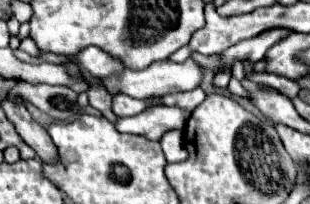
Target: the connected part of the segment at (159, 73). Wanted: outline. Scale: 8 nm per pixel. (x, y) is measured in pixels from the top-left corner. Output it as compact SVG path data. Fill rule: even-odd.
M188 58L182 64L174 64L172 60L160 60L144 70L126 70L118 78L110 78L110 82L102 84L108 88L110 94L124 92L132 98L148 98L194 90L200 86L202 78L204 68Z

